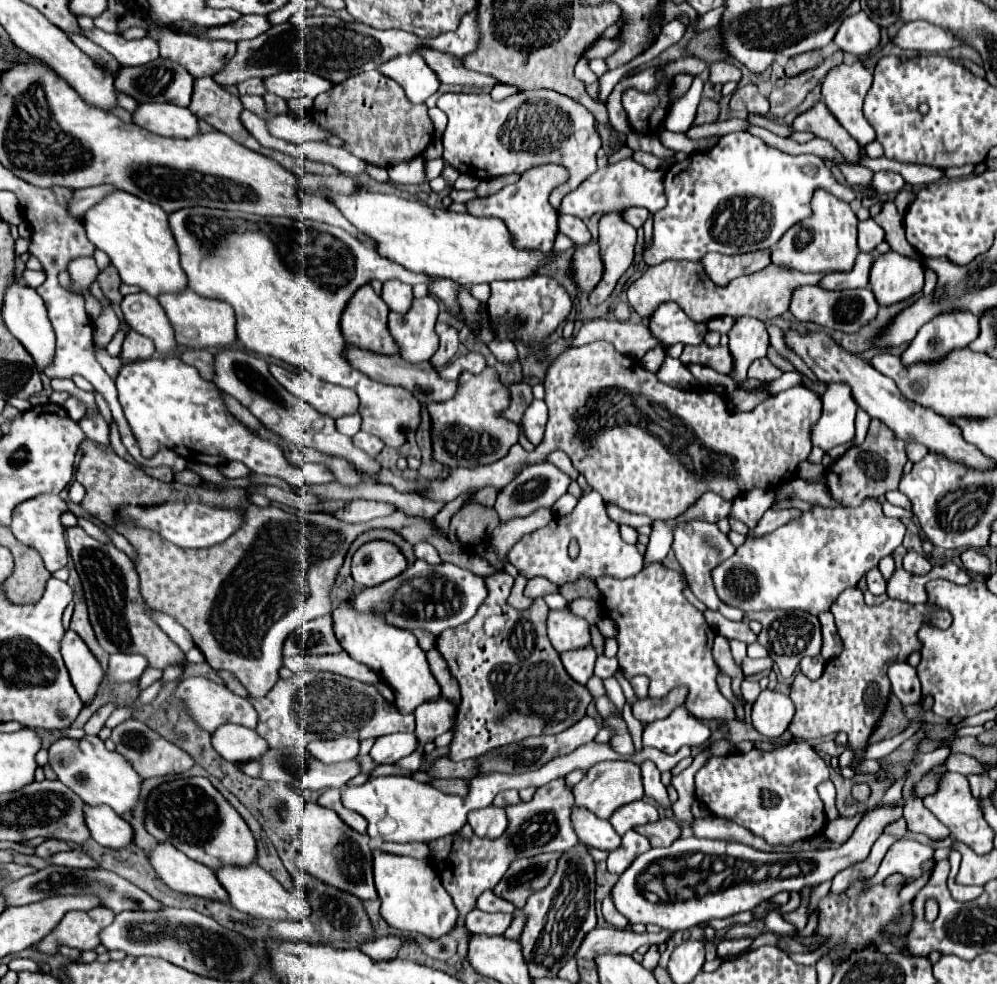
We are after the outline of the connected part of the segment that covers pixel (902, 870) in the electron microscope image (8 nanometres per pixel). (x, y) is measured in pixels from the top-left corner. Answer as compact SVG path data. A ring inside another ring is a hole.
M899 840L885 854L877 874L869 879L869 886L882 883L891 874L903 874L905 878L919 878L923 864L933 858L933 848L915 840Z

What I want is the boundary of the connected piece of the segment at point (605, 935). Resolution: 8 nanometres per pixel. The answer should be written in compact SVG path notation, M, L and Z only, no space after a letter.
M595 928L583 940L579 954L575 958L593 960L595 954L633 954L637 948L645 944L665 944L673 938L675 932L661 930L659 934L637 934L633 930L617 930L617 928Z

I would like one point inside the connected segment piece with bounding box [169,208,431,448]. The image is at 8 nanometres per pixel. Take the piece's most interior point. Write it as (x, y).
(287, 280)

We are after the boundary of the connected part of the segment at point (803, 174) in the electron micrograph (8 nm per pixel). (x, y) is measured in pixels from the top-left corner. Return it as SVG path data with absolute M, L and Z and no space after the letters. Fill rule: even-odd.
M749 132L725 134L711 150L693 152L685 160L675 162L665 172L667 206L655 214L655 240L653 246L645 250L645 262L649 266L665 260L699 262L707 252L743 254L771 248L779 242L787 228L811 216L811 194L819 188L835 194L845 202L853 202L859 194L857 186L844 186L837 182L827 164L817 156L785 154L777 148L769 148L759 136Z

